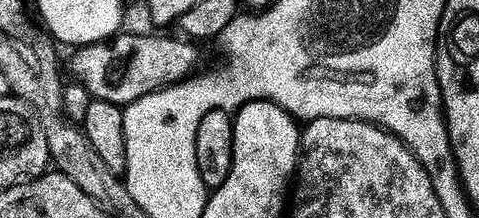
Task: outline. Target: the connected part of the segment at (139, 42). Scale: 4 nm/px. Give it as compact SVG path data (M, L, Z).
M119 32L109 41L81 46L70 61L73 80L85 87L93 100L125 107L144 99L144 95L177 85L195 72L193 69L198 65L197 44L186 39L177 41L174 37L133 37L126 32Z

